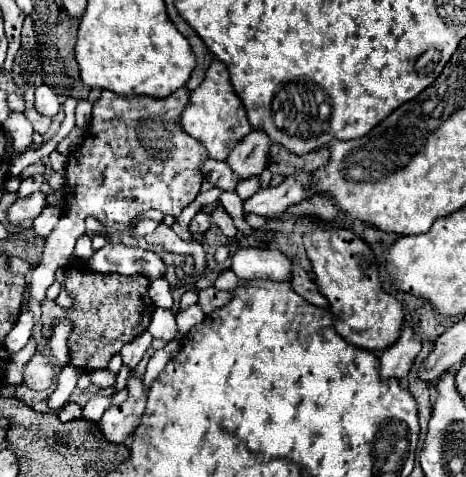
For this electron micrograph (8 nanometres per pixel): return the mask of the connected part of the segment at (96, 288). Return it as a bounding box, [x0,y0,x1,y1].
[42,267,156,373]

